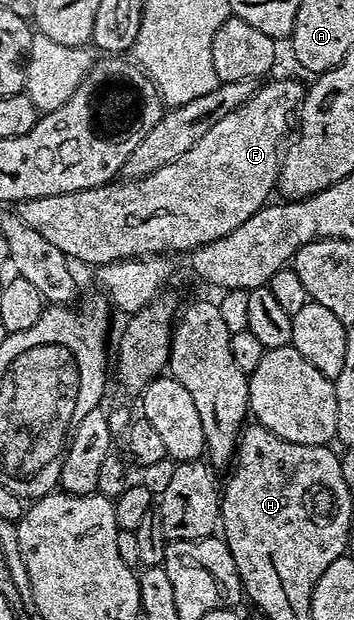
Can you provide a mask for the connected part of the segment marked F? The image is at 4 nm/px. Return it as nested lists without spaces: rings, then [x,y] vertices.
[[[271,79],[261,82],[257,86],[256,92],[246,102],[238,105],[238,109],[234,109],[234,113],[226,113],[226,117],[222,117],[222,121],[216,122],[191,149],[186,149],[186,153],[182,153],[182,157],[178,157],[178,161],[170,161],[170,165],[162,165],[162,169],[158,169],[141,179],[113,181],[104,184],[102,187],[82,189],[74,193],[62,193],[54,197],[25,199],[18,207],[21,221],[25,222],[31,229],[37,230],[42,237],[46,237],[46,240],[50,241],[55,248],[60,249],[69,260],[76,263],[77,261],[80,263],[96,263],[95,265],[117,263],[123,259],[142,259],[145,255],[166,255],[193,251],[195,247],[204,247],[210,241],[218,241],[222,237],[226,237],[226,233],[234,233],[234,229],[238,229],[238,225],[242,225],[242,221],[250,221],[250,217],[254,217],[254,213],[258,213],[260,208],[269,202],[270,196],[268,194],[277,190],[282,148],[286,143],[284,134],[288,131],[288,122],[291,119],[293,122],[300,102],[304,99],[305,84],[300,84],[296,79]]]

